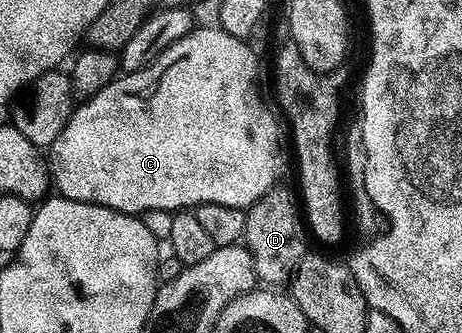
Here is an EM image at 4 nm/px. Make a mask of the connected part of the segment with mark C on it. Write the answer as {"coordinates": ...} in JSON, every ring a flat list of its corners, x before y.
{"coordinates":[[194,26,187,37,179,37,155,61,151,61,143,69,118,74,107,86,99,89,99,93,82,98,74,106,67,125,63,125,63,133,55,137,55,141,47,149,47,166,54,188,58,187,60,198,74,199,84,203,94,203,100,207,110,207,116,211,126,211,129,215,140,216,142,211,163,209,174,213,182,209,195,209,200,203,215,205,231,205,248,209,259,197,263,197,278,182,277,170,281,167,281,139,277,136,277,123,271,112,265,108,261,95,257,92,257,63,259,57,248,48,246,40,231,37,231,33,221,30,220,26]]}

